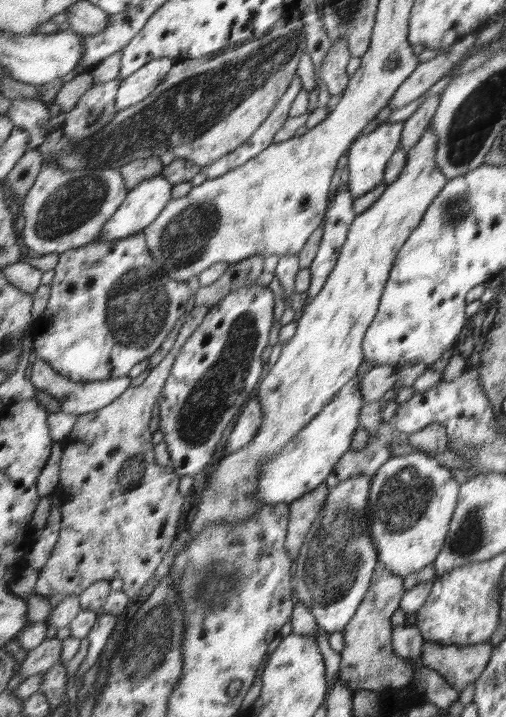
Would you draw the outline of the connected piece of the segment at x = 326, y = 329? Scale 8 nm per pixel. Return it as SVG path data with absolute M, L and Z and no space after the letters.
M428 128L407 152L407 161L396 181L391 182L378 200L356 216L344 241L334 272L327 278L319 296L309 302L296 318L294 336L283 345L280 356L260 382L258 400L264 410L259 433L244 449L219 462L210 482L200 496L199 512L190 527L192 541L210 523L222 521L237 525L251 519L264 508L254 497L258 490L260 468L280 454L351 378L364 362L363 338L377 313L394 259L406 239L420 225L434 198L448 178L436 162L439 138Z

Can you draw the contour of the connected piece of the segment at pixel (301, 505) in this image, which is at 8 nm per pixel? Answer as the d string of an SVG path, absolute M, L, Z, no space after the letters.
M324 484L320 490L312 490L312 494L304 494L289 504L291 507L291 522L287 526L286 549L291 562L297 562L300 547L311 530L311 524L316 517L322 515L324 502L331 493L332 486Z

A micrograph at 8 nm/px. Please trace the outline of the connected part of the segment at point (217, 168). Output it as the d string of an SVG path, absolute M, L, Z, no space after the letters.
M296 74L296 82L292 82L292 86L288 86L288 94L284 94L284 98L280 98L280 106L276 106L276 110L272 109L272 118L268 118L268 122L264 122L264 126L260 125L260 130L256 129L256 134L252 134L252 138L248 138L243 145L234 150L224 159L217 160L211 166L205 169L208 178L215 179L223 177L225 174L231 173L244 163L247 163L267 149L273 142L276 132L282 128L282 124L288 118L288 110L296 98L296 94L302 90L300 78Z

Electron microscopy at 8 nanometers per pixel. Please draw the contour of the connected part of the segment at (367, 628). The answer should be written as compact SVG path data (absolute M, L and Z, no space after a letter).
M378 561L362 602L342 630L344 649L341 653L339 678L352 692L361 690L384 692L388 688L400 689L412 684L415 668L406 664L404 659L394 653L391 643L391 638L394 636L391 617L399 609L405 592L403 578L384 569L382 562Z

